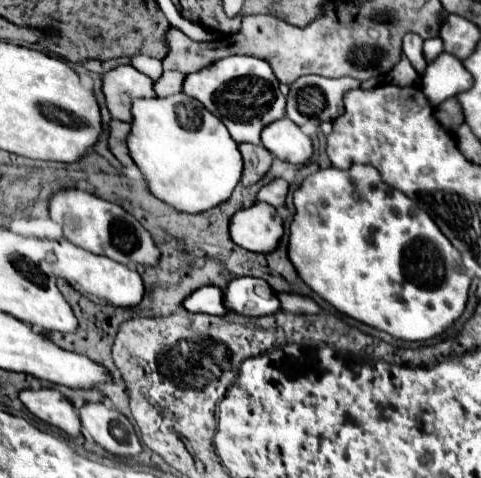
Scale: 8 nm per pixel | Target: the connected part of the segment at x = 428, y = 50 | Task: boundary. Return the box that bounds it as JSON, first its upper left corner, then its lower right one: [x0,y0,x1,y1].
[424,36,442,62]

